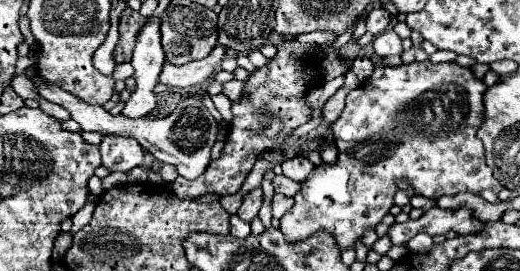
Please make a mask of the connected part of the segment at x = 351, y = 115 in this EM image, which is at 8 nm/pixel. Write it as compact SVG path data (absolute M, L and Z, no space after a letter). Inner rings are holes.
M425 60L400 67L376 65L374 75L362 87L348 93L346 107L332 125L334 143L338 145L338 161L314 167L308 181L302 183L302 189L294 195L294 207L282 215L280 231L288 241L302 241L316 231L330 231L340 249L354 247L364 229L376 227L394 205L392 197L396 193L398 179L412 183L416 193L428 199L456 195L462 191L478 193L482 189L498 193L502 185L488 169L482 141L476 137L484 117L484 93L484 81L478 79L470 67L462 67L455 61L432 63ZM398 145L406 145L408 149L396 149Z

